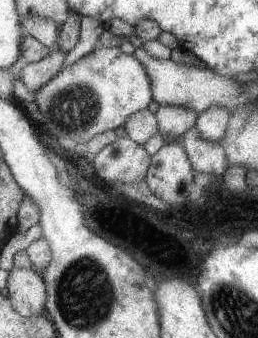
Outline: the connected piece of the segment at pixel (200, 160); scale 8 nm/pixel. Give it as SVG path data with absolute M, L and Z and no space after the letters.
M193 126L181 137L181 143L185 147L193 169L197 173L223 175L229 168L229 161L223 147L218 143L201 139L201 135L197 133L199 131Z

